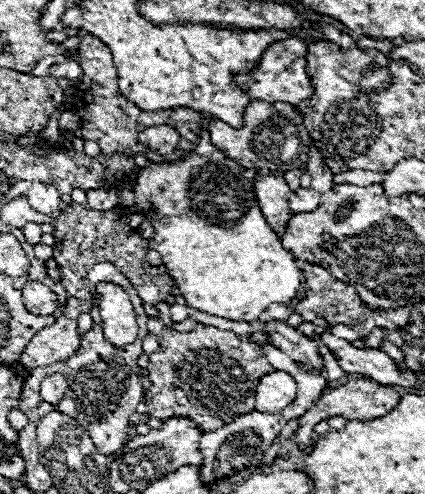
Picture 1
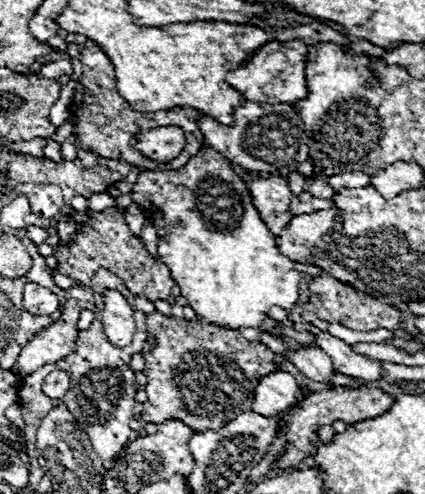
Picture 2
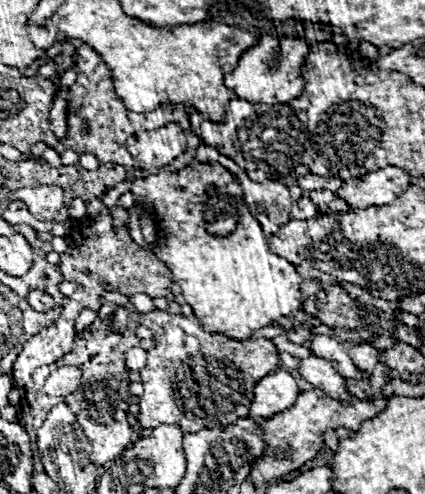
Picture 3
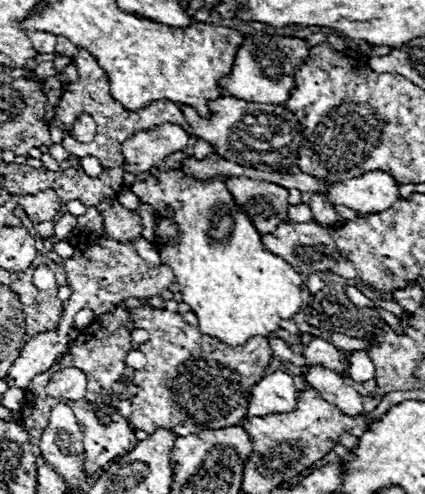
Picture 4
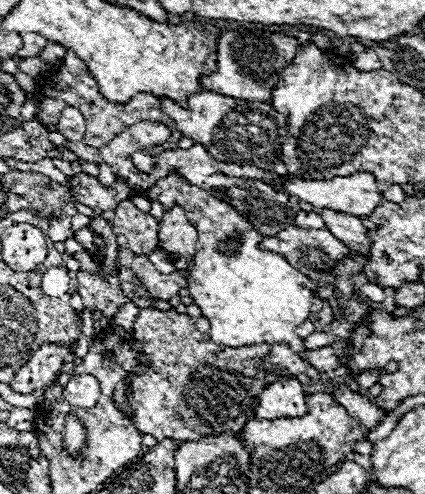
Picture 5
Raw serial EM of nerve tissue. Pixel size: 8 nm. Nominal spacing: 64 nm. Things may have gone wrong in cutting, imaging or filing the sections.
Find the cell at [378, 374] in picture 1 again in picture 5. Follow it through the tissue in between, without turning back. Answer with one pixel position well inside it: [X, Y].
[326, 359]

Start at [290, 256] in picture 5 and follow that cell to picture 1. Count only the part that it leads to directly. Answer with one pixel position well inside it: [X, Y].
[407, 251]

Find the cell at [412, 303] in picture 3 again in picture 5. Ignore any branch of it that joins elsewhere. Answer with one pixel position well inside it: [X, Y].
[414, 295]

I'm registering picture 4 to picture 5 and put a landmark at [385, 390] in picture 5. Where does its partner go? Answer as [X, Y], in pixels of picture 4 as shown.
[373, 387]

